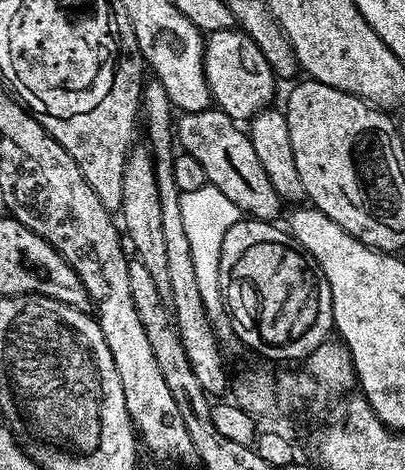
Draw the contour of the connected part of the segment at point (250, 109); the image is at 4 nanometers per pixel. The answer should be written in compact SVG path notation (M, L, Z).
M241 28L214 31L210 34L210 83L211 97L217 109L242 124L267 109L274 98L276 79L274 70L264 58L264 52L256 46L256 40Z

